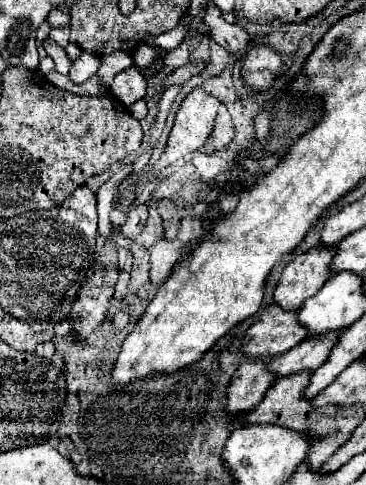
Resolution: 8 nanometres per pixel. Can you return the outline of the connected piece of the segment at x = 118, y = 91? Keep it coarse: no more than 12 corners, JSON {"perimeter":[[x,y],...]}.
{"perimeter":[[135,65],[119,71],[113,95],[131,105],[145,97],[147,77]]}

